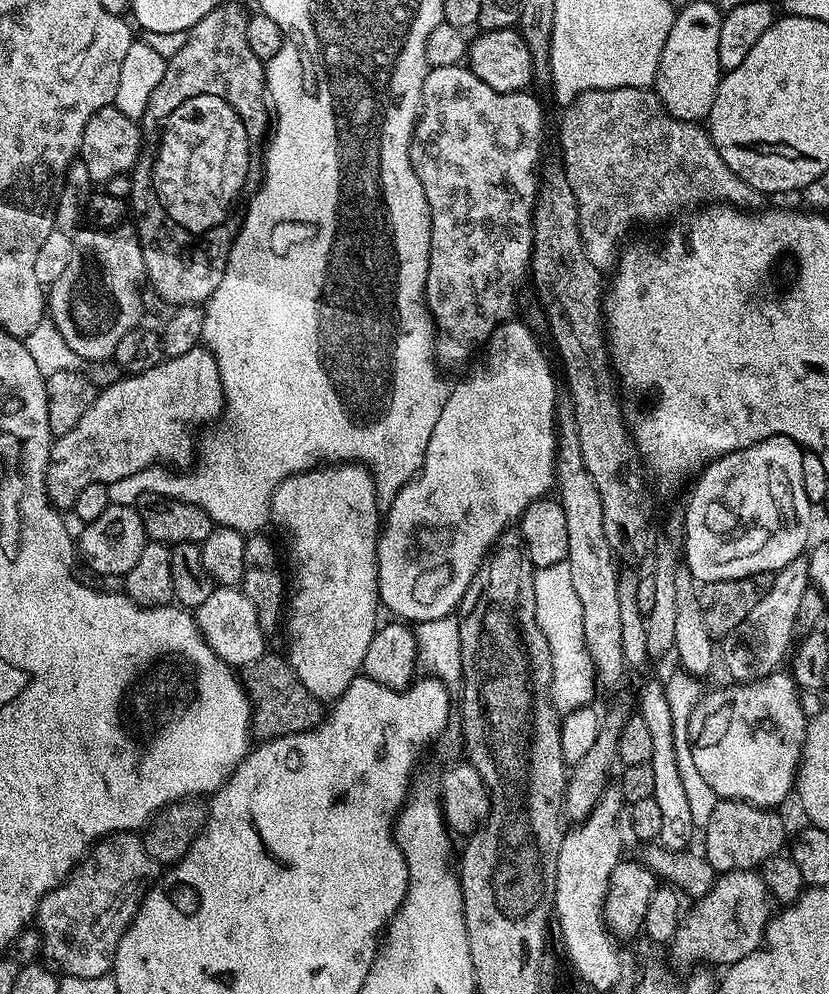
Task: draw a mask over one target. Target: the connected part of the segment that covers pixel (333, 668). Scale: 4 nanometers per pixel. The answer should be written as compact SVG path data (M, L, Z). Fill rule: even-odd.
M332 462L327 466L317 466L307 472L298 472L295 476L287 476L274 490L272 505L270 506L270 524L280 531L284 544L288 547L286 560L292 563L292 576L290 572L290 591L286 596L286 624L288 620L288 652L286 659L288 665L298 674L302 686L314 694L321 702L335 702L350 686L350 682L364 667L366 650L370 646L370 638L374 638L378 627L376 615L382 612L380 591L378 590L378 562L376 561L376 547L380 541L382 527L382 505L376 498L376 484L372 480L372 473L362 464L351 462Z

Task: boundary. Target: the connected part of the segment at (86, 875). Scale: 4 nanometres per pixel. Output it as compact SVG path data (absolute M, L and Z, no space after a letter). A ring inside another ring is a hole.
M121 832L105 836L73 868L63 884L42 898L34 924L44 943L43 959L64 976L98 978L109 975L118 942L140 907L142 890L151 888L161 872L161 865L146 854L146 846L139 835Z

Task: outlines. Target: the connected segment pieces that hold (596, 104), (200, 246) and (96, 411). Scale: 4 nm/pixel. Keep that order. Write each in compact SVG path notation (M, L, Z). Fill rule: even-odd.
M615 88L609 92L590 90L567 105L563 112L564 117L560 120L560 152L564 155L564 173L578 202L578 226L586 254L596 268L615 269L622 252L620 243L627 238L636 220L652 224L655 220L668 220L687 208L696 210L715 204L741 210L761 207L761 193L742 182L742 178L738 178L734 170L722 162L707 127L691 120L674 118L655 91L642 88Z
M154 194L154 204L134 216L134 226L142 226L142 232L135 233L142 246L144 274L153 290L171 306L207 305L230 263L230 250L238 231L237 219L229 216L207 228L191 230L175 221L161 195Z
M197 346L182 354L182 358L165 358L150 370L134 372L123 378L125 380L116 380L105 388L101 387L78 426L74 426L70 434L53 439L50 462L46 466L46 490L48 500L55 508L71 510L78 494L91 484L110 485L128 480L153 466L191 465L198 448L196 428L221 419L224 410L222 378L218 374L218 362L206 346Z

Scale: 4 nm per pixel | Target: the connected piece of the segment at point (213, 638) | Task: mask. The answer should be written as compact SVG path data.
M213 587L210 598L206 598L202 606L194 609L194 615L196 625L210 650L214 650L214 654L218 654L222 662L231 664L233 669L242 670L248 664L258 662L266 654L266 634L258 622L258 610L254 610L254 602L250 602L250 598L246 598L239 587Z

